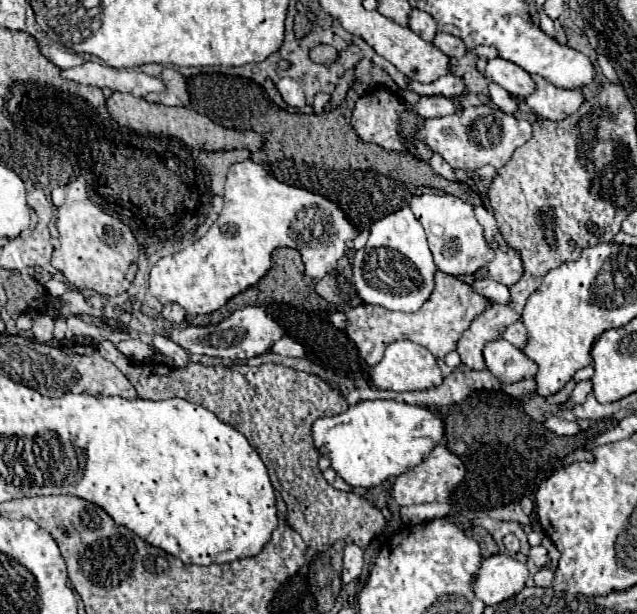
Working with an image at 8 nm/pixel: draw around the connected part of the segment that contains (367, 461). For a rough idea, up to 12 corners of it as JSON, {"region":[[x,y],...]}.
{"region":[[358,402],[318,418],[314,446],[366,490],[442,436],[428,408]]}

